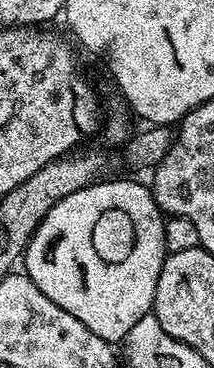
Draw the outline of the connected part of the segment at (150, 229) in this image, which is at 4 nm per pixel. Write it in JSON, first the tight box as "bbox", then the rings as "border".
{"bbox":[22,179,166,345],"border":[[[112,179],[109,183],[104,182],[97,181],[91,187],[78,189],[78,193],[70,193],[66,197],[62,197],[62,201],[58,201],[52,206],[46,213],[46,217],[37,225],[32,238],[28,240],[22,256],[22,267],[28,279],[34,281],[34,285],[38,285],[38,289],[42,289],[42,293],[46,293],[46,297],[50,297],[50,301],[54,301],[54,305],[62,305],[62,309],[66,309],[66,313],[70,313],[70,317],[78,317],[78,321],[82,321],[82,325],[86,325],[86,329],[90,329],[90,333],[98,333],[98,337],[116,345],[124,340],[130,333],[130,329],[134,329],[136,322],[142,321],[142,317],[153,310],[158,289],[158,277],[162,273],[162,265],[166,258],[164,219],[160,206],[156,204],[156,198],[153,197],[151,190],[146,189],[145,184],[143,187],[142,184],[131,183],[128,179]]]}

